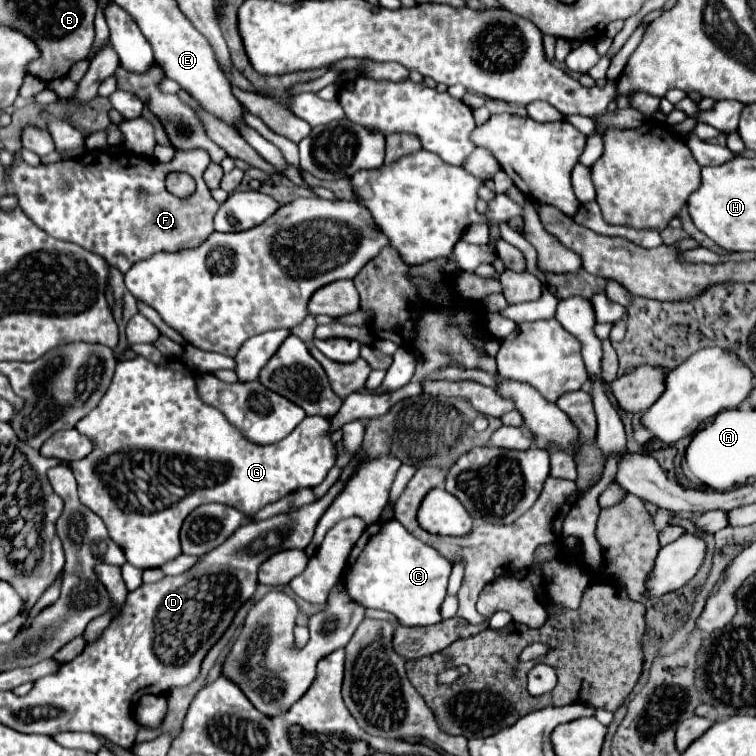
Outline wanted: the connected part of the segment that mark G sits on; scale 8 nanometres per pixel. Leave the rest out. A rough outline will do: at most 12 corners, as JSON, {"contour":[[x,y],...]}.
{"contour":[[120,360],[80,502],[142,570],[218,500],[320,484],[328,418],[246,440],[180,360]]}

